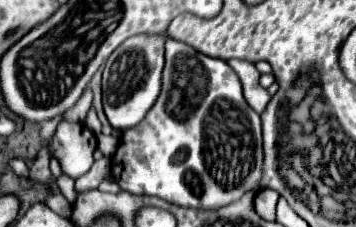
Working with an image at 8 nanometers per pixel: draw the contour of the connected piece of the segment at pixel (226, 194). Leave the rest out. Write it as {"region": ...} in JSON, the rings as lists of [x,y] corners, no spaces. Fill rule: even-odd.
{"region":[[[172,38],[166,40],[166,66],[164,66],[164,74],[162,74],[162,92],[158,96],[158,102],[146,114],[146,120],[142,120],[142,124],[138,124],[134,130],[124,132],[120,146],[112,158],[112,174],[114,174],[116,182],[120,184],[120,188],[130,192],[130,194],[136,194],[136,196],[158,196],[158,198],[162,198],[174,206],[182,206],[182,208],[216,210],[216,208],[222,208],[222,206],[228,206],[236,200],[240,200],[246,192],[256,190],[260,186],[260,180],[262,180],[262,166],[264,166],[264,150],[262,150],[260,116],[246,104],[236,72],[220,58],[210,58],[206,54],[200,54],[192,46],[186,46],[178,40],[172,40]]]}

